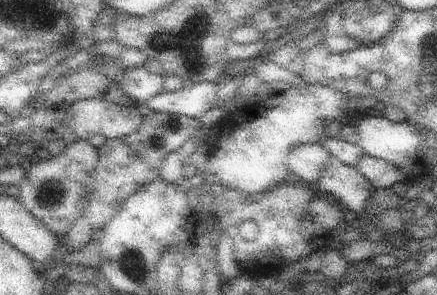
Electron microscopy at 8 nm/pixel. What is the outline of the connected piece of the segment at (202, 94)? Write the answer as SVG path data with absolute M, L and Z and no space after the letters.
M188 83L173 92L162 91L147 101L146 105L155 112L179 113L199 118L202 117L202 113L217 105L218 84L220 83Z

